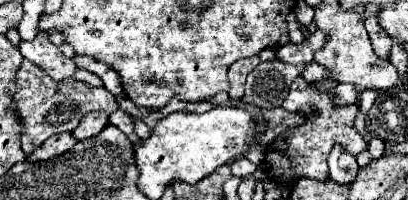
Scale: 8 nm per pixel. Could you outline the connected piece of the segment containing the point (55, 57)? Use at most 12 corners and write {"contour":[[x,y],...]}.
{"contour":[[46,32],[18,49],[54,81],[72,77],[74,61],[64,57]]}

